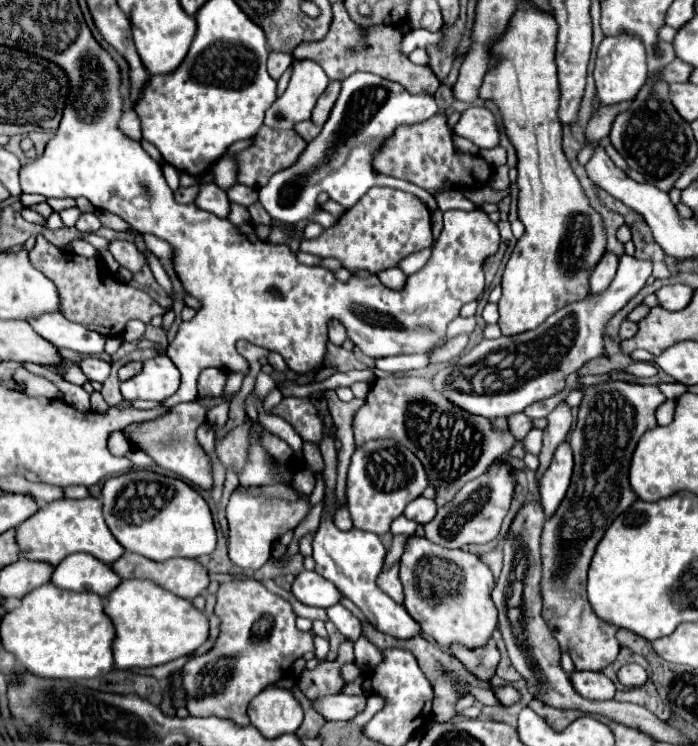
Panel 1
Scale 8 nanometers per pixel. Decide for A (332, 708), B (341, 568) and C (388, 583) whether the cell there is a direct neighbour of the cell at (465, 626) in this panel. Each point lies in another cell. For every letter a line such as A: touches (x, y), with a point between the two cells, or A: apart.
A: apart
B: touches (413, 618)
C: touches (401, 583)

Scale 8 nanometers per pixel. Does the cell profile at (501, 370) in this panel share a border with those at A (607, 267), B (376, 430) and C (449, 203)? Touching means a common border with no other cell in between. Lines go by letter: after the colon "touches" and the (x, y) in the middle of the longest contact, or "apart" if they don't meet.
A: touches (611, 280)
B: touches (454, 403)
C: apart

